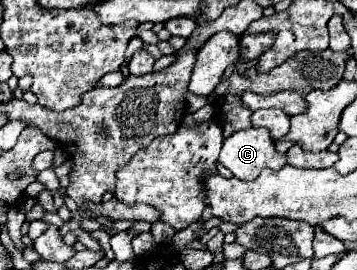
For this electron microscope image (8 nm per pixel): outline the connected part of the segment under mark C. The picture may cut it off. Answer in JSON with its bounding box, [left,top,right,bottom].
[218,128,286,181]

